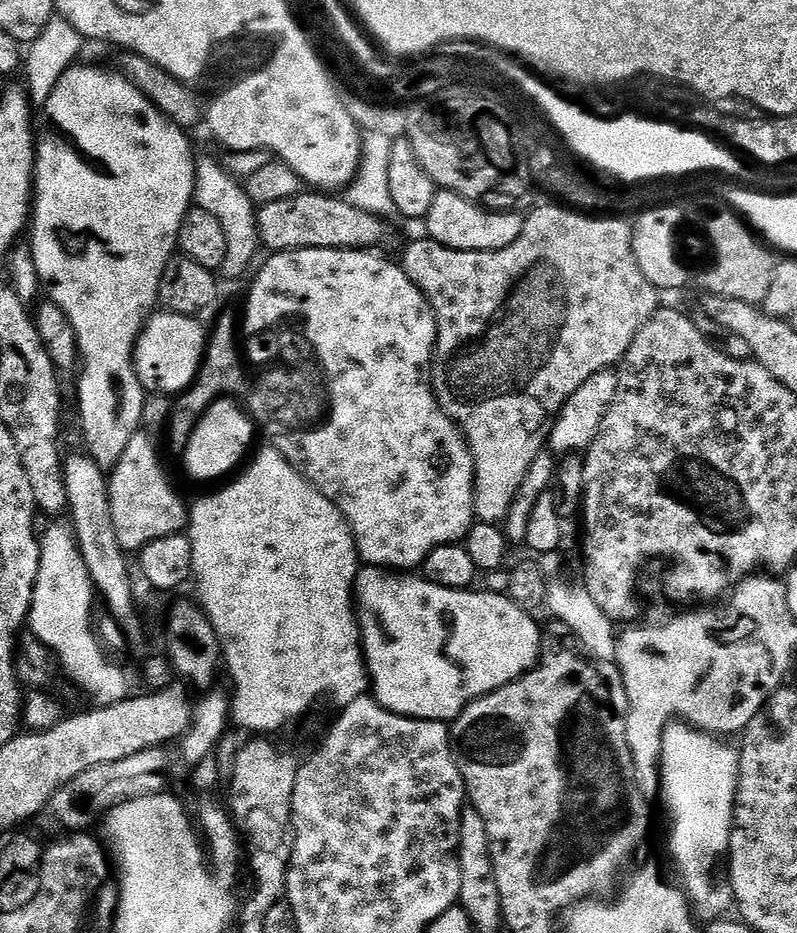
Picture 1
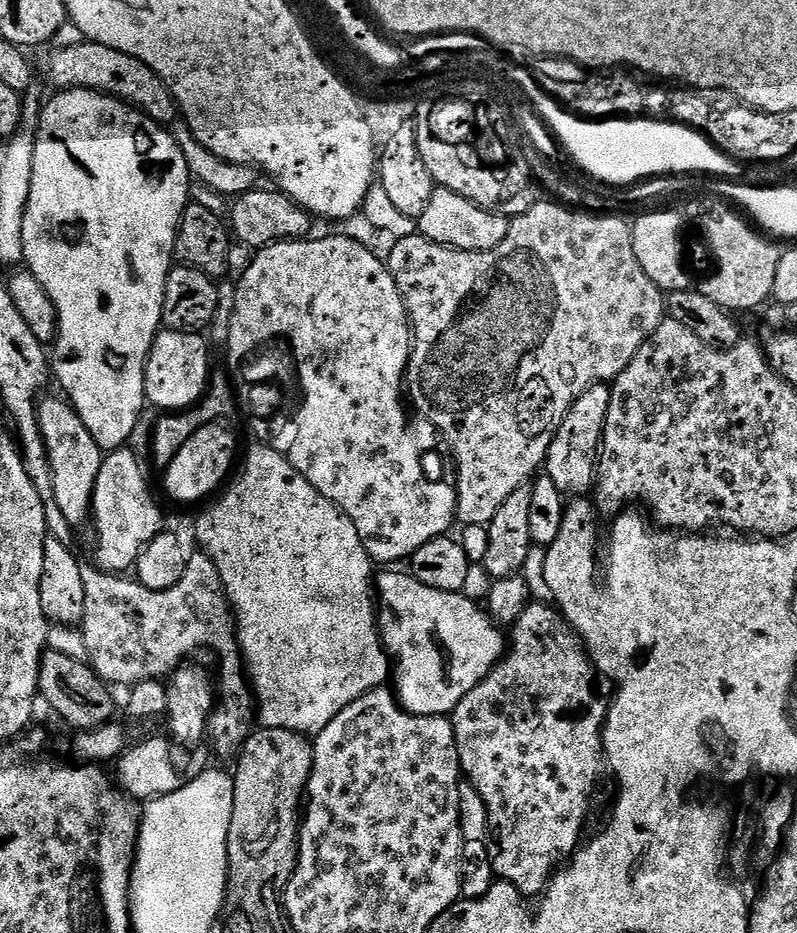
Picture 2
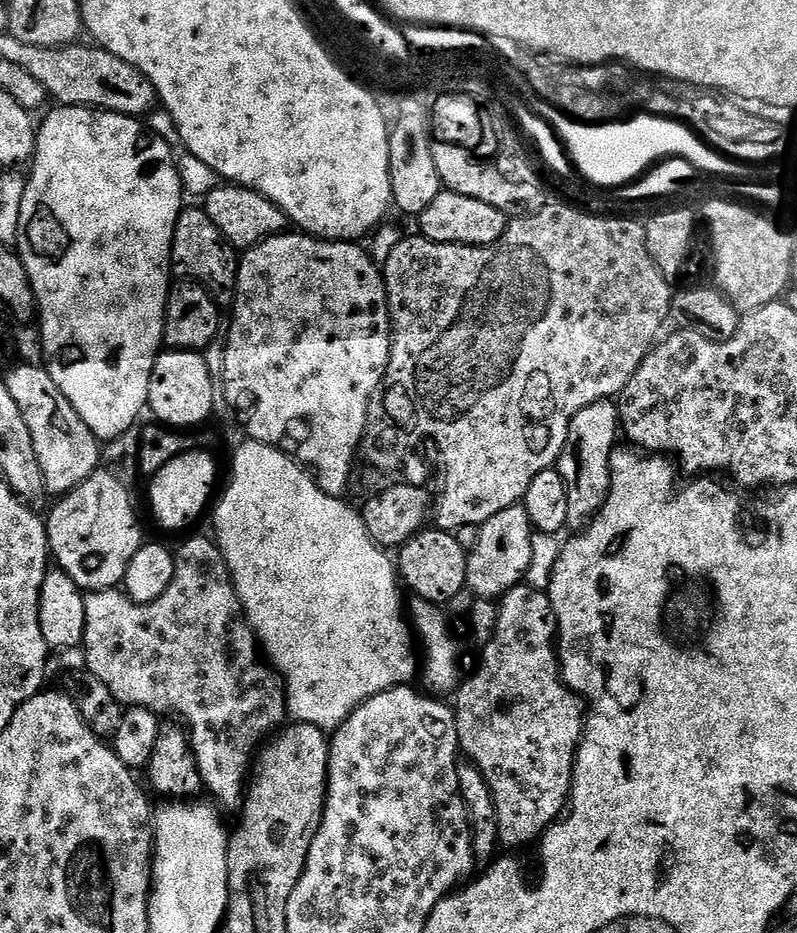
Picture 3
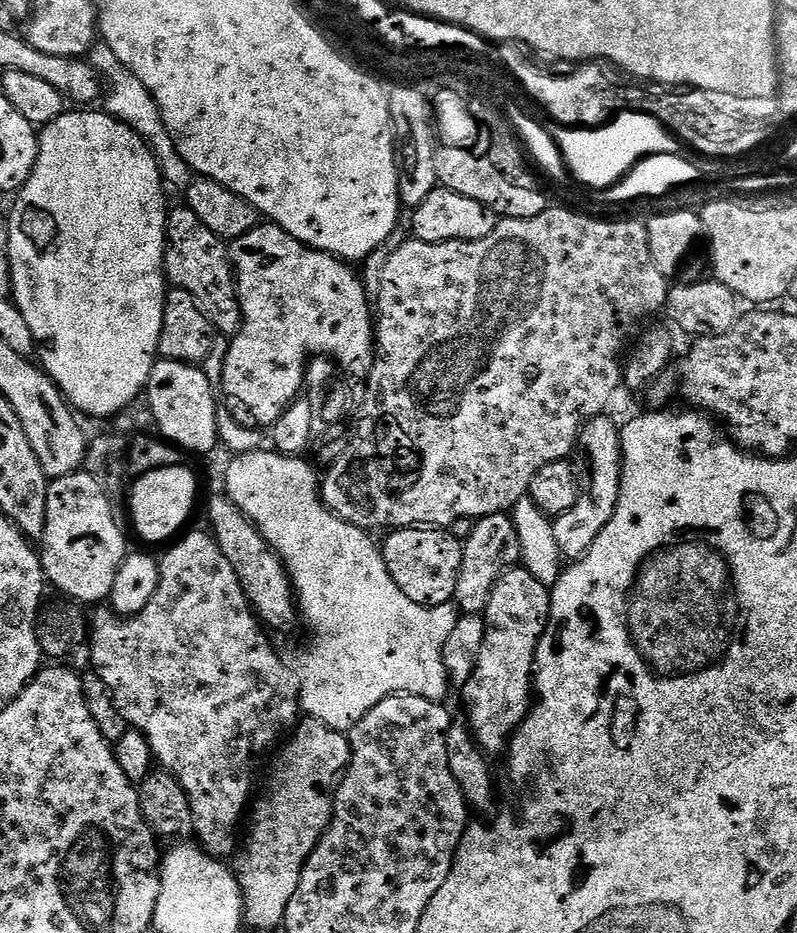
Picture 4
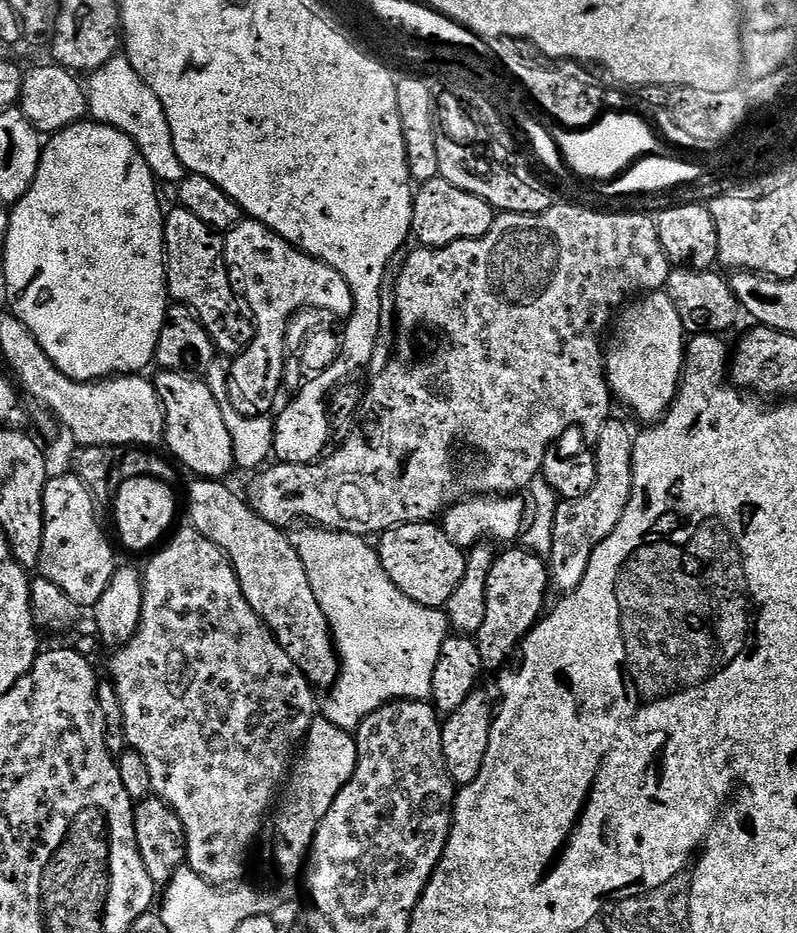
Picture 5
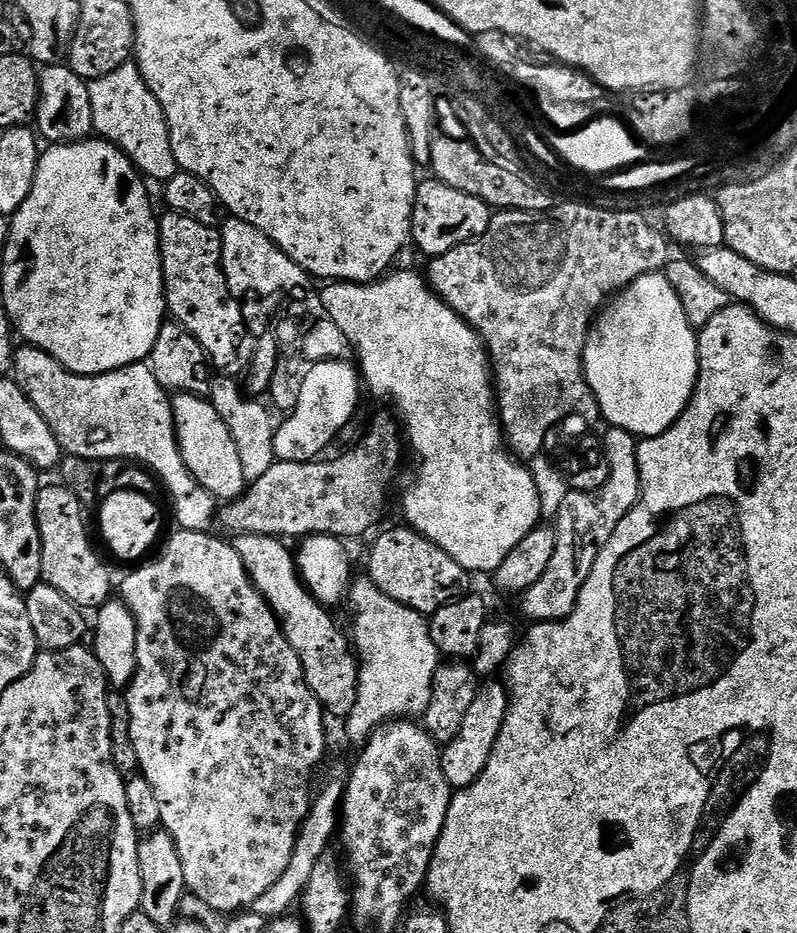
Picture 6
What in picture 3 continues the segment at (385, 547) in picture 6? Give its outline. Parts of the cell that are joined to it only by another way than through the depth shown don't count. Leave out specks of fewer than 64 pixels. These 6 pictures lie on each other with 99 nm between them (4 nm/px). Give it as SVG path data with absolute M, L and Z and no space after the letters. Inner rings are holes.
M435 526L421 530L400 545L398 555L400 555L400 560L398 556L399 579L405 585L408 583L416 591L415 595L419 599L431 600L437 606L444 606L459 592L465 591L468 582L466 578L468 554L466 549L456 541L453 533L442 532Z

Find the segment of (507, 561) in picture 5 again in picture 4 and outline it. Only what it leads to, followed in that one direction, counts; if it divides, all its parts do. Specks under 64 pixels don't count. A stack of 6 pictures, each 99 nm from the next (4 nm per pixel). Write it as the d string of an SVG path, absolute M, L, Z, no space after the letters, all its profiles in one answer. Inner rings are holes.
M517 566L508 572L504 572L490 594L490 602L482 613L484 622L488 626L486 638L482 642L482 650L476 655L474 674L462 685L464 704L468 707L467 721L485 753L503 753L512 739L513 732L519 728L520 723L532 711L536 651L540 645L542 634L548 628L548 615L551 605L550 588L543 585L530 570L523 566Z

